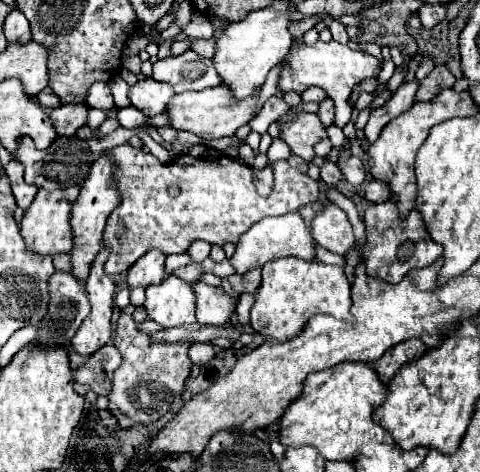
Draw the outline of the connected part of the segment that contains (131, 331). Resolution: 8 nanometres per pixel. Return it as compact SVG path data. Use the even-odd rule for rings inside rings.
M121 314L115 330L115 346L123 356L123 364L115 370L113 390L109 394L109 410L117 416L121 428L133 424L151 424L171 410L175 396L183 392L185 380L193 362L189 360L191 342L155 342L149 332L143 332L129 314Z

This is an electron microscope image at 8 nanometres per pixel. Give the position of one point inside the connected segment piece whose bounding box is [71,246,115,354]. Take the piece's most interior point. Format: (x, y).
(96, 329)

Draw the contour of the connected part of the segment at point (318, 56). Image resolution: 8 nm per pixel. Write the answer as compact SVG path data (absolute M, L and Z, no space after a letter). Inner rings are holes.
M319 40L313 46L307 46L307 44L301 44L297 48L293 46L291 52L287 54L287 62L289 64L283 68L281 78L279 78L281 92L293 90L293 92L301 94L311 86L321 88L335 102L335 124L339 128L343 128L347 124L347 120L349 120L351 110L349 110L347 98L349 98L353 86L361 84L361 82L365 82L369 78L375 78L379 74L379 70L381 70L381 64L379 64L379 60L375 56L371 56L367 52L351 50L349 46L343 46L343 44L335 42L335 40L331 40L327 44Z

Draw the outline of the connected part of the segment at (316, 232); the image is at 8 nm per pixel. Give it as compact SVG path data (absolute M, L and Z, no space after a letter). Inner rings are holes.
M329 204L321 214L317 214L311 222L311 228L317 244L329 252L345 254L355 246L353 226L347 220L347 214L335 204Z

